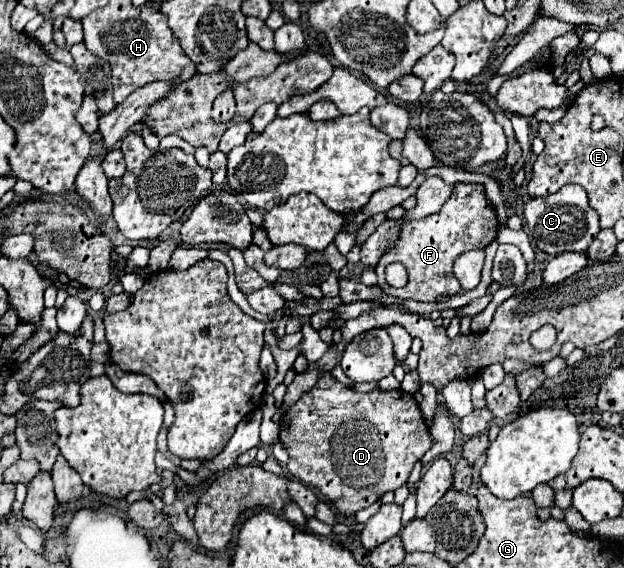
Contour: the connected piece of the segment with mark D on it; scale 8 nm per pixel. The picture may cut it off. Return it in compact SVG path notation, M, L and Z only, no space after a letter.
M322 374L318 384L286 410L280 420L280 442L290 454L288 472L296 480L326 496L332 502L332 508L336 508L342 516L352 516L354 512L380 500L386 492L398 490L406 484L414 464L434 444L414 396L402 390L384 392L380 388L360 394L340 382L334 382L330 374Z

